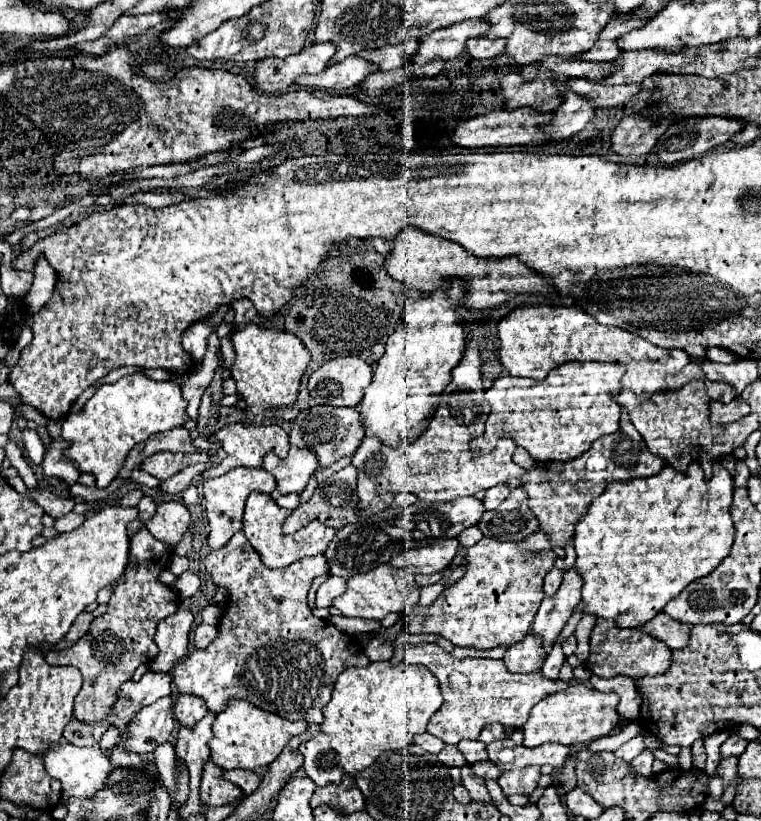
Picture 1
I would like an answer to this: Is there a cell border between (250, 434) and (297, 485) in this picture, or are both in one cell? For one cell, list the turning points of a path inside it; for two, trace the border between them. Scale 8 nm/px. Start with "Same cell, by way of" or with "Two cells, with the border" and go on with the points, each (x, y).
Two cells, with the border (262, 468), (263, 459), (265, 458), (265, 455), (267, 455), (267, 453), (273, 452), (276, 453), (280, 458), (285, 458), (288, 455), (290, 446)

